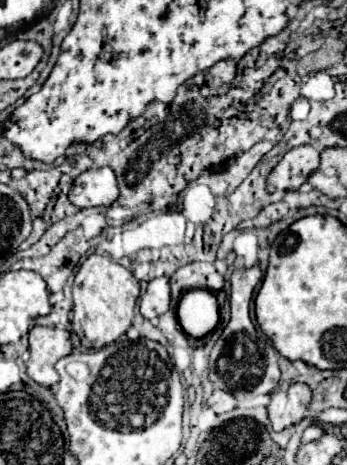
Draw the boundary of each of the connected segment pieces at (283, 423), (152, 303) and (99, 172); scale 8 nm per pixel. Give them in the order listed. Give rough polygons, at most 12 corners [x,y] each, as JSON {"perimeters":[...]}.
{"perimeters":[[[292,384],[276,390],[268,404],[274,430],[304,418],[310,388]],[[154,278],[140,298],[140,314],[156,320],[168,310],[168,278]],[[112,168],[82,172],[68,194],[78,208],[110,206],[120,196]]]}

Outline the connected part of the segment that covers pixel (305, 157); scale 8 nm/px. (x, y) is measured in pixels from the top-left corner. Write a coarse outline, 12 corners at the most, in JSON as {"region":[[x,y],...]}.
{"region":[[320,150],[286,152],[268,176],[268,192],[298,190],[320,166]]}

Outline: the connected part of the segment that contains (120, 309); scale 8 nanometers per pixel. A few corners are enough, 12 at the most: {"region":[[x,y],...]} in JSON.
{"region":[[92,254],[72,284],[72,328],[88,350],[132,324],[140,284]]}

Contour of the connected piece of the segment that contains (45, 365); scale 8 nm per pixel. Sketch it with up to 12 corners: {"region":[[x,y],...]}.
{"region":[[30,330],[28,376],[58,382],[54,364],[70,352],[66,330]]}

